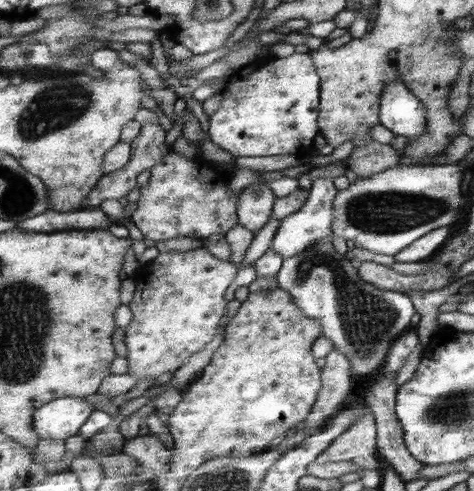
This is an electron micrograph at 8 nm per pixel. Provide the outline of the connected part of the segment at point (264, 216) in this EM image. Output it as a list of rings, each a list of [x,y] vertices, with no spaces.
[[[267,183],[253,184],[243,190],[238,205],[240,224],[254,234],[260,231],[273,216],[276,195]]]

